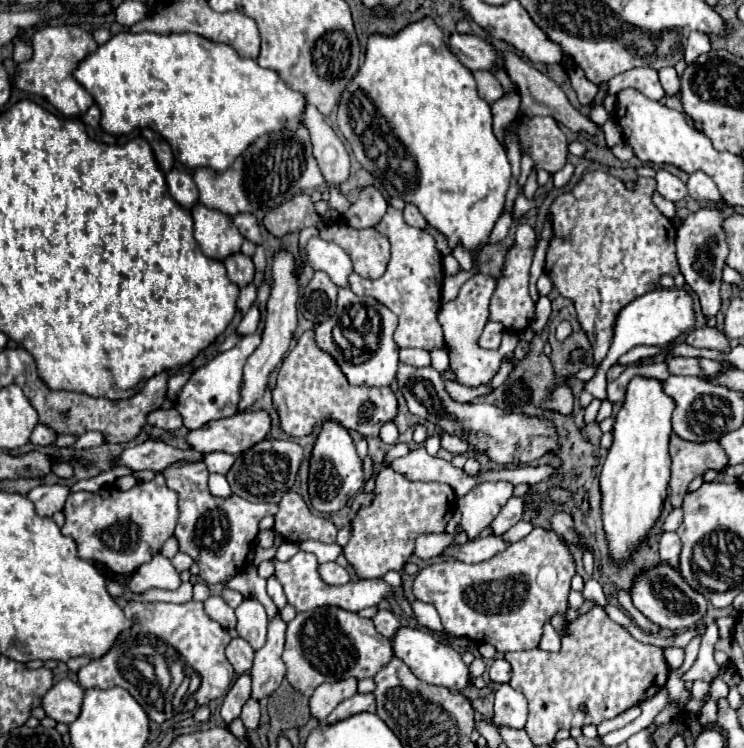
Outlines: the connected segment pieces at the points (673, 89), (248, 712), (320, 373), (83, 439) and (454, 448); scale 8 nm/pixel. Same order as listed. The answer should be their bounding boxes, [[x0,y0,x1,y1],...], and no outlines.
[[658,68,680,96],[240,700,260,730],[272,330,398,436],[72,432,104,450],[442,434,470,454]]

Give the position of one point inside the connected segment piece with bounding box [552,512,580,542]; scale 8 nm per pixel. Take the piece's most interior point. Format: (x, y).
(562, 523)

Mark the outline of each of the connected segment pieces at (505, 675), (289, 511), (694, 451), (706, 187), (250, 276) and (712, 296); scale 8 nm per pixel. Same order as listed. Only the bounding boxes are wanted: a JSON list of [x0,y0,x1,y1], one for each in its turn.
[[488,658,510,684],[274,490,338,544],[670,434,728,508],[686,172,720,204],[224,252,254,286],[676,208,728,318]]

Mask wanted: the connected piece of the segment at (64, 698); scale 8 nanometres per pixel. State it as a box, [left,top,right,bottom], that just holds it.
[42,678,84,724]

